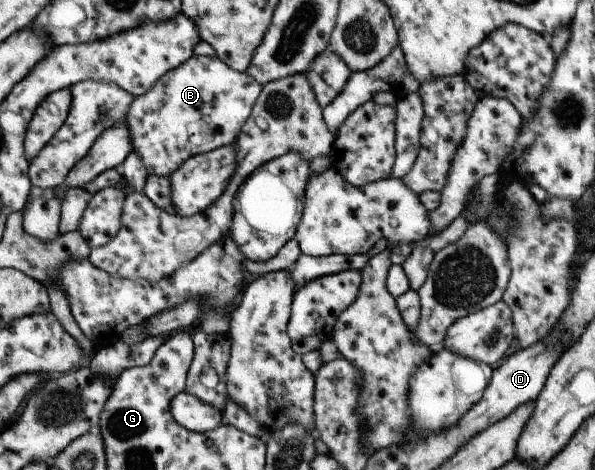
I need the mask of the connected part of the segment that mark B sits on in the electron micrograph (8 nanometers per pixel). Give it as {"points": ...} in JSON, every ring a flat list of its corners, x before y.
{"points":[[192,55,174,70,163,74,148,92,133,97,124,119,129,130,131,150,141,158,146,175,168,178,190,157,234,144,261,88,244,71,232,70,221,60,203,55]]}

